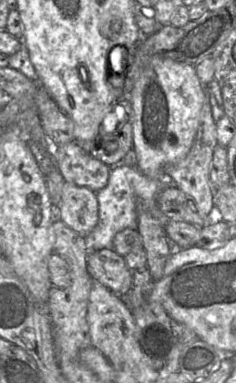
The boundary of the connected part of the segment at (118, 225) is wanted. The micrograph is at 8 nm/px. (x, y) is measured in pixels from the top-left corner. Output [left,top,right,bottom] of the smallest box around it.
[85,164,170,251]

